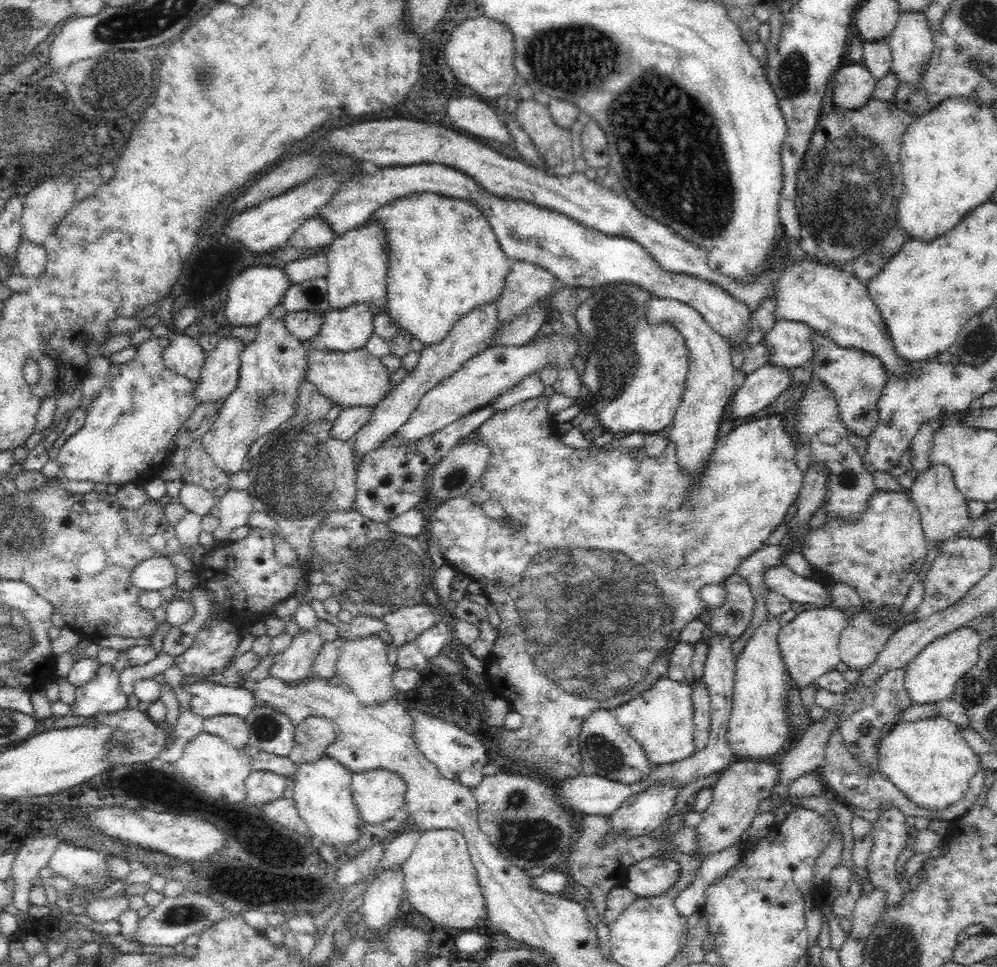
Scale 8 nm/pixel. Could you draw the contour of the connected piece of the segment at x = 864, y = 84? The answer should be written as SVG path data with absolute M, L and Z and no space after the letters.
M845 62L834 76L834 106L841 111L856 111L873 96L876 80L863 63Z

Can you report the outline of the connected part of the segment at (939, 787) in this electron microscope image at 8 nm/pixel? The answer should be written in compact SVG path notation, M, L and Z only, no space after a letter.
M943 716L922 718L916 722L898 722L879 742L878 760L881 774L886 779L896 788L900 788L914 804L930 810L947 809L950 805L960 801L970 784L970 779L981 768L979 755L961 737L960 727Z

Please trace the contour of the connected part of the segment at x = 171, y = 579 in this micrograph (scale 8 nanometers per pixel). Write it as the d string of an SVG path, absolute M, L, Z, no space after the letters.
M161 555L140 562L129 576L133 587L140 588L142 591L161 591L174 587L177 579L177 566L172 563L170 558Z

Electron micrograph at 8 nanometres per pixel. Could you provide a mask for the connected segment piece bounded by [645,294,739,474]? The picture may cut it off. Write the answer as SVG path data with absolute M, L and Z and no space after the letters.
M649 294L645 300L645 318L650 324L668 322L684 337L689 350L689 371L685 380L684 394L680 406L668 430L664 433L675 444L676 460L679 468L686 473L704 473L709 457L716 446L716 436L726 406L735 395L737 373L732 365L730 346L714 332L703 316L691 305L671 298L661 298Z

